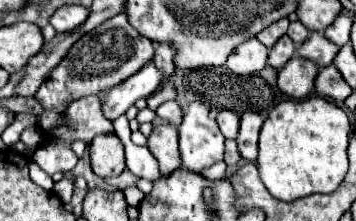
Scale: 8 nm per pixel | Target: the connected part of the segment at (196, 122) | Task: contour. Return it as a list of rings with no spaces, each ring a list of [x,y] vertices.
[[[191,102],[185,108],[177,130],[183,168],[203,172],[223,160],[225,136],[221,136],[211,110],[203,102]]]

